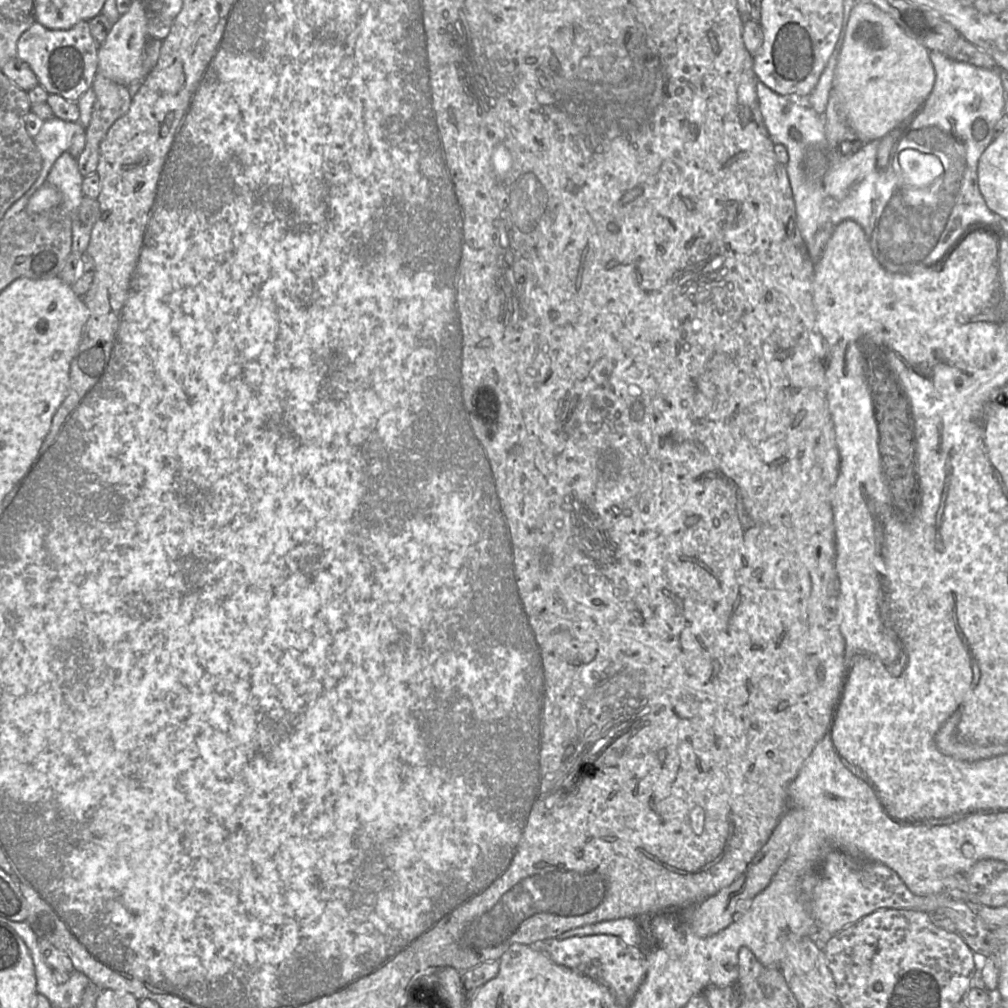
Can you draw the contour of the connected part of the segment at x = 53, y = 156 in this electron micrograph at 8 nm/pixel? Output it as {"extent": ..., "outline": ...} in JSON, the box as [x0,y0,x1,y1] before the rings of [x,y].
{"extent":[34,117,86,190],"outline":[[[56,117],[44,121],[34,138],[37,150],[42,158],[42,167],[34,188],[37,190],[46,183],[49,172],[56,160],[67,152],[74,136],[86,131],[78,122],[67,122]]]}

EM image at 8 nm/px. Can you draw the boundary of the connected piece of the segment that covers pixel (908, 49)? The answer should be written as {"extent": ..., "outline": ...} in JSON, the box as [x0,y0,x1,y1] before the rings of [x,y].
{"extent":[833,1,935,144],"outline":[[[857,1],[851,10],[847,22],[844,41],[835,68],[833,87],[839,95],[849,126],[857,132],[864,141],[864,144],[865,142],[883,138],[892,129],[905,123],[921,108],[926,98],[929,96],[934,83],[935,70],[930,59],[930,52],[916,40],[909,37],[895,22],[895,20],[889,14],[883,12],[878,6],[870,2]]]}

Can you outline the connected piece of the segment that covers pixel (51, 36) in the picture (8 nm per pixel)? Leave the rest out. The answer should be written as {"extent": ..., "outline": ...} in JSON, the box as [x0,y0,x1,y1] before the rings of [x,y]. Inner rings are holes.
{"extent":[17,21,98,102],"outline":[[[80,21],[68,30],[50,30],[35,22],[18,39],[17,58],[28,64],[36,75],[38,84],[48,94],[59,95],[70,102],[77,102],[80,96],[92,87],[98,72],[98,46],[90,33],[88,21]]]}

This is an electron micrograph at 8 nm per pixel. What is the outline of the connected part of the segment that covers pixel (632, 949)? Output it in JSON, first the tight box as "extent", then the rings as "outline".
{"extent":[528,934,647,1007],"outline":[[[600,934],[565,940],[552,938],[528,946],[546,954],[556,964],[604,985],[621,1007],[628,1007],[631,1004],[647,973],[647,951],[638,946],[629,945],[613,935]]]}

